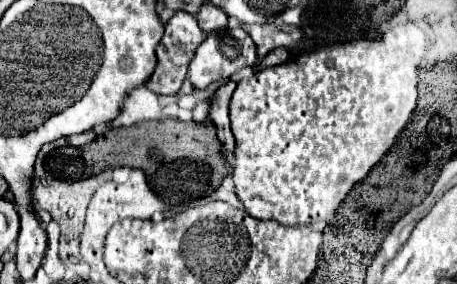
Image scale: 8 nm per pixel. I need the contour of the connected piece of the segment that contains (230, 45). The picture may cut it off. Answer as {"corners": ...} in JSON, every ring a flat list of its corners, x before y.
{"corners":[[242,27,218,29,214,33,210,33,206,37,206,41,198,47,196,57,192,59,192,63,188,67,188,79,192,81,192,85,196,89,206,89,212,81,228,79,236,71,240,71,244,67,252,67,254,61,256,61,256,45,254,45,252,37,248,35,248,31,244,31]]}

